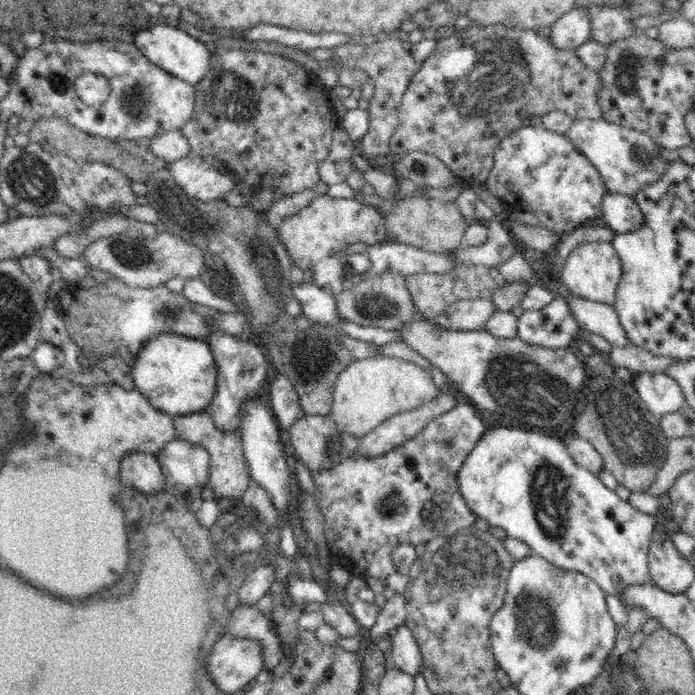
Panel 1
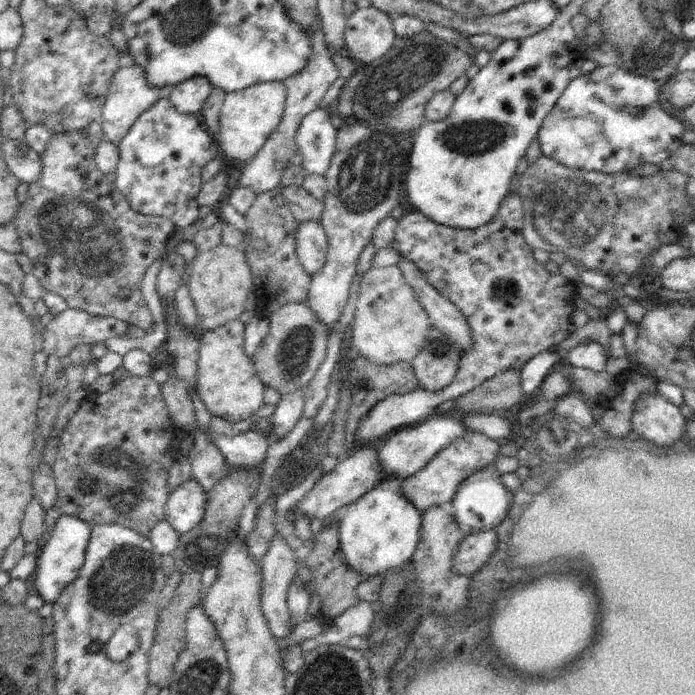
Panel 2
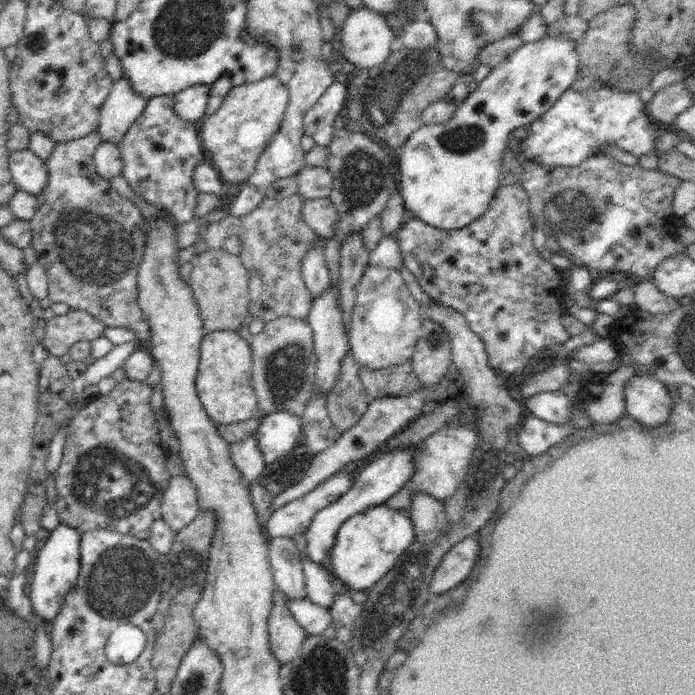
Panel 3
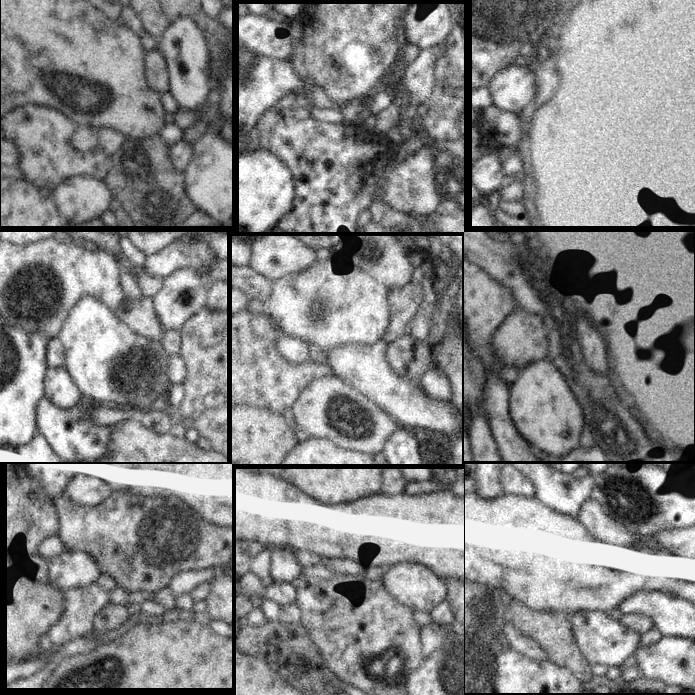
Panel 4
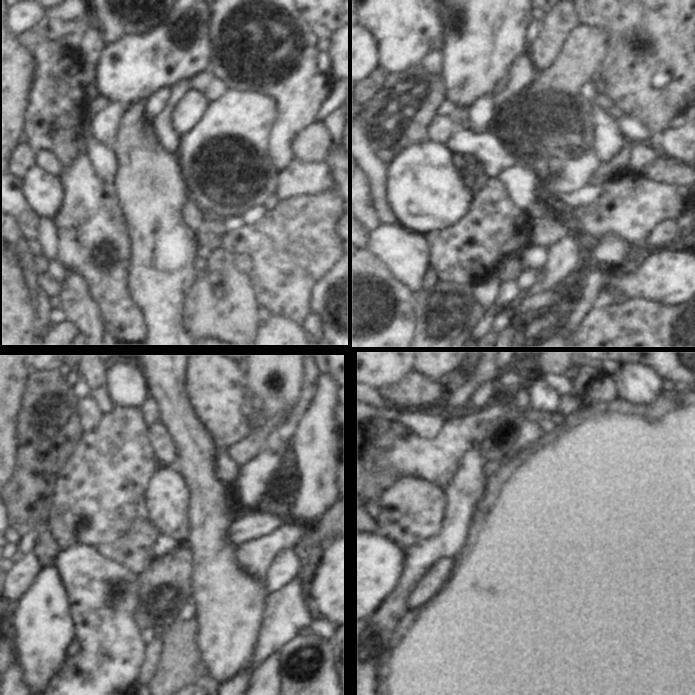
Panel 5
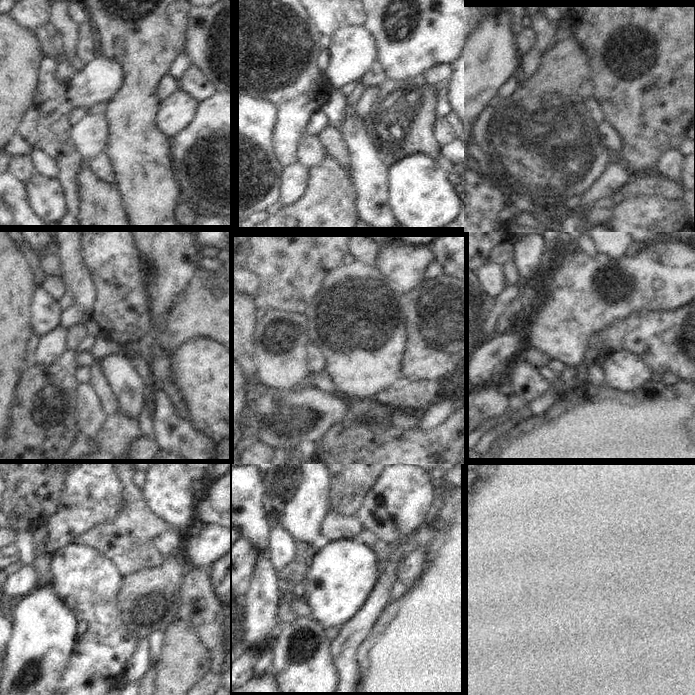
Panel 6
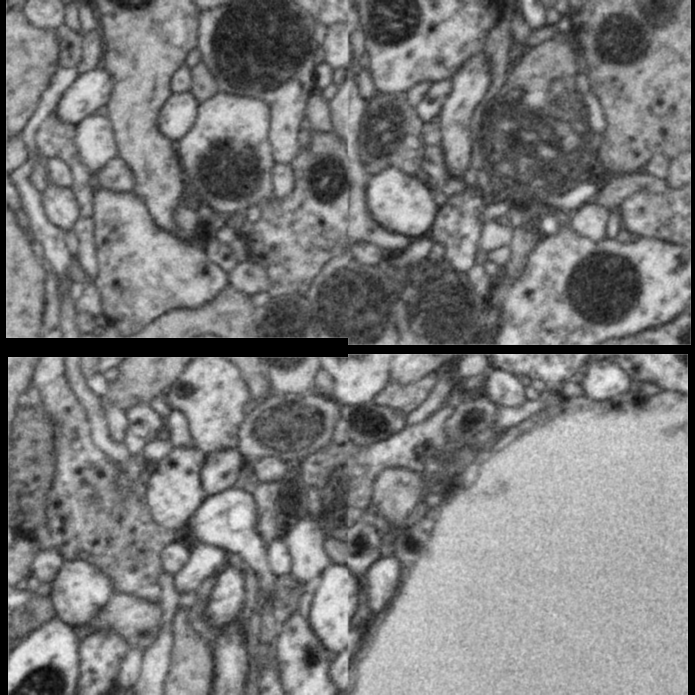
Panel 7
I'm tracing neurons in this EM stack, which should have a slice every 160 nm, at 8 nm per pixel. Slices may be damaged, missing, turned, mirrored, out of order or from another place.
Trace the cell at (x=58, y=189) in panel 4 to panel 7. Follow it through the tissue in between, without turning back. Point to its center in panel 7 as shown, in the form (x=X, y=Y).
(x=343, y=46)

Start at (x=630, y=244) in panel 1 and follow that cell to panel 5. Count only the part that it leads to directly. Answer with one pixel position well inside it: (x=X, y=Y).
(x=133, y=69)

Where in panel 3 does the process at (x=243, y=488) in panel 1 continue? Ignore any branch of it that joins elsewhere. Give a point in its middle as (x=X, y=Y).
(x=441, y=463)

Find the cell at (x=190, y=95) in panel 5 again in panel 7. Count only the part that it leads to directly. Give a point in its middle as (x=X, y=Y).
(x=179, y=115)

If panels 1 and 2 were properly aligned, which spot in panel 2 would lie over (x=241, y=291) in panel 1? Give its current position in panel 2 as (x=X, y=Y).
(x=299, y=458)

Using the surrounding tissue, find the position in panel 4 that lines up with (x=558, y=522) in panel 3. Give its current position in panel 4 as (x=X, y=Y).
(x=603, y=212)

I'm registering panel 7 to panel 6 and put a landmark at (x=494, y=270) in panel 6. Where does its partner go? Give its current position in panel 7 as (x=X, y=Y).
(x=484, y=273)

